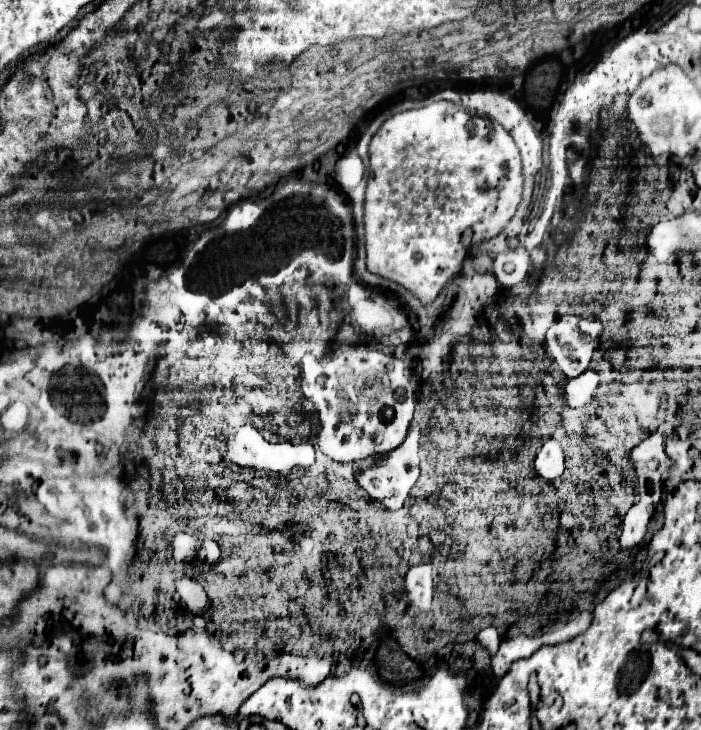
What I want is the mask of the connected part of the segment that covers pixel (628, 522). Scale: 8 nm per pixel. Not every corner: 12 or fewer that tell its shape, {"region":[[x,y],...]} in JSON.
{"region":[[649,498],[623,520],[621,546],[643,542],[649,524]]}

